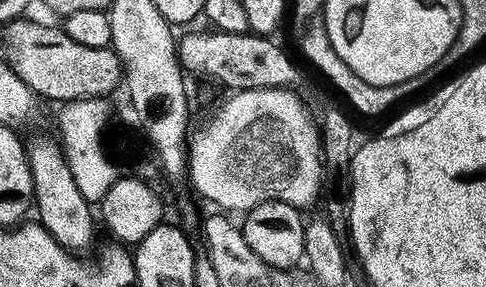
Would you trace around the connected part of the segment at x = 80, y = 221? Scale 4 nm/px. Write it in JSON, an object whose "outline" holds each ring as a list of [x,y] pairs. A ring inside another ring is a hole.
{"outline":[[[38,137],[34,142],[29,142],[28,156],[30,159],[30,170],[32,171],[32,183],[34,184],[34,203],[36,206],[37,220],[49,231],[56,243],[71,251],[82,251],[94,241],[94,221],[96,225],[96,213],[92,210],[91,202],[80,195],[80,187],[76,187],[76,179],[72,179],[72,171],[66,162],[66,154],[57,140],[50,140],[46,137]]]}

